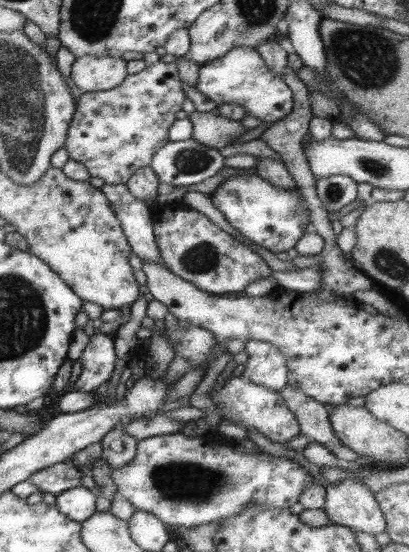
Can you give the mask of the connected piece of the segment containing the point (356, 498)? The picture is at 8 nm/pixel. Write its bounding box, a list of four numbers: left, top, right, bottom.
[324,478,386,536]

